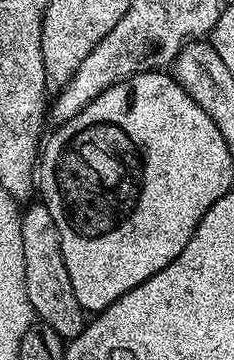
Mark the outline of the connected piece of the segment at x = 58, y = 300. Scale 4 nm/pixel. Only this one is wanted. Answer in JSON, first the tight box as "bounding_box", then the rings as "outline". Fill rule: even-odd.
{"bounding_box":[21,203,85,339],"outline":[[[42,203],[28,204],[22,210],[21,247],[25,255],[25,291],[29,295],[32,314],[38,320],[49,323],[57,335],[64,339],[76,337],[85,324],[85,310],[73,295],[73,283],[69,283],[69,271],[65,271],[65,259],[61,255],[61,239],[49,207]]]}

